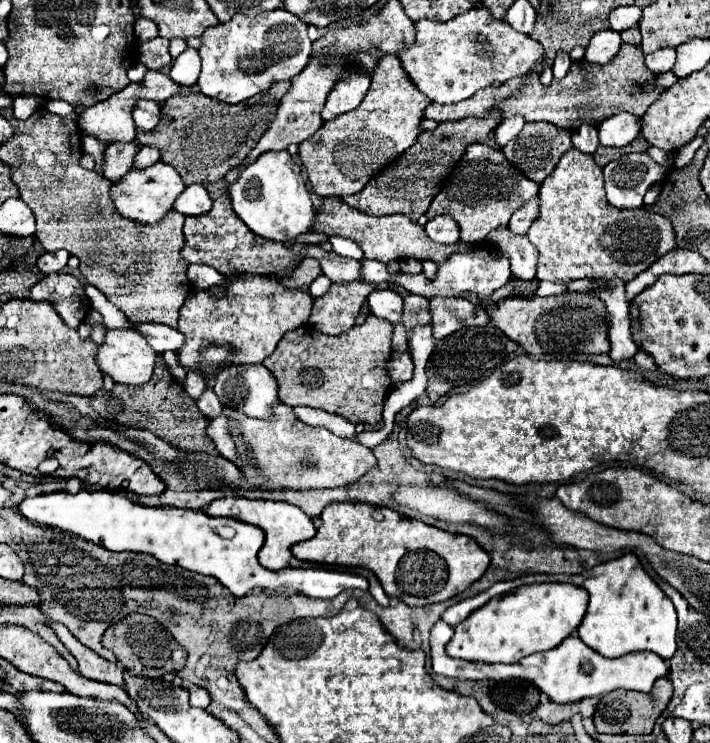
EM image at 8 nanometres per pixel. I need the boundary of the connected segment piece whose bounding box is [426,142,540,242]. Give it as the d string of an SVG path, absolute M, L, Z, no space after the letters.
M472 144L462 160L456 164L448 176L444 188L432 200L428 218L434 216L452 216L460 228L460 240L464 242L482 242L492 230L502 228L510 222L510 216L522 208L528 200L536 198L540 184L526 178L516 170L504 156L502 150L496 150L488 144Z

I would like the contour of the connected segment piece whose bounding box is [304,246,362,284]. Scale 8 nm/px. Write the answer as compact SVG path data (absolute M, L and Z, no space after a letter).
M310 246L304 256L316 258L324 270L324 274L338 284L348 284L348 282L362 282L360 280L360 262L352 258L338 256L336 252L326 252L320 246Z

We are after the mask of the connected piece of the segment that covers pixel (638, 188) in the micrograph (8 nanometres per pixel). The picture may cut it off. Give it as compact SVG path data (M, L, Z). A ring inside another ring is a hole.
M624 154L604 166L606 200L614 208L644 206L646 190L668 174L668 166L656 164L648 154Z

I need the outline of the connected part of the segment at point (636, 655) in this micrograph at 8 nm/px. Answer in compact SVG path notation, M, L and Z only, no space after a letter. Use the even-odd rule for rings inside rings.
M442 620L436 622L432 632L430 632L432 668L436 674L446 676L446 678L456 678L456 680L512 680L512 678L522 678L522 680L532 682L536 688L540 688L556 704L578 702L582 698L608 694L616 688L650 692L654 682L668 674L666 660L656 656L654 652L632 652L632 654L624 654L620 658L604 658L602 654L588 648L576 634L568 636L556 648L530 654L516 664L484 664L484 662L456 660L456 658L450 658L446 654L446 644L450 642L452 634L454 634L454 628Z

